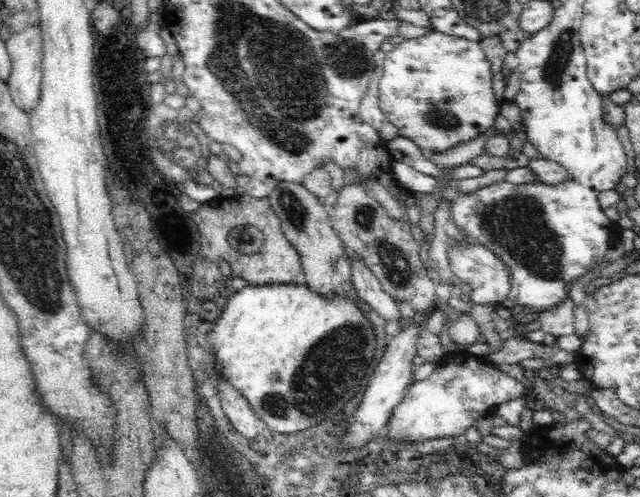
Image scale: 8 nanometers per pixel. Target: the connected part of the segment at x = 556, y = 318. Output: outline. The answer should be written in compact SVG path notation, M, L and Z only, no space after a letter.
M573 282L568 288L569 297L560 305L550 307L546 311L539 313L537 320L540 328L545 333L550 333L555 337L564 337L564 335L572 335L575 333L574 329L574 302L570 297L570 289L574 286Z

